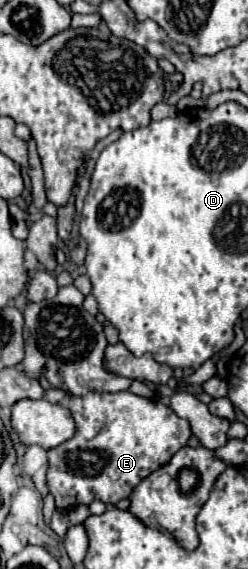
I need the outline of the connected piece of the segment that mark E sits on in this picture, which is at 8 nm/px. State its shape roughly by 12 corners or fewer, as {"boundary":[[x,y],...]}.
{"boundary":[[130,391],[70,397],[48,449],[64,511],[126,499],[192,435]]}

